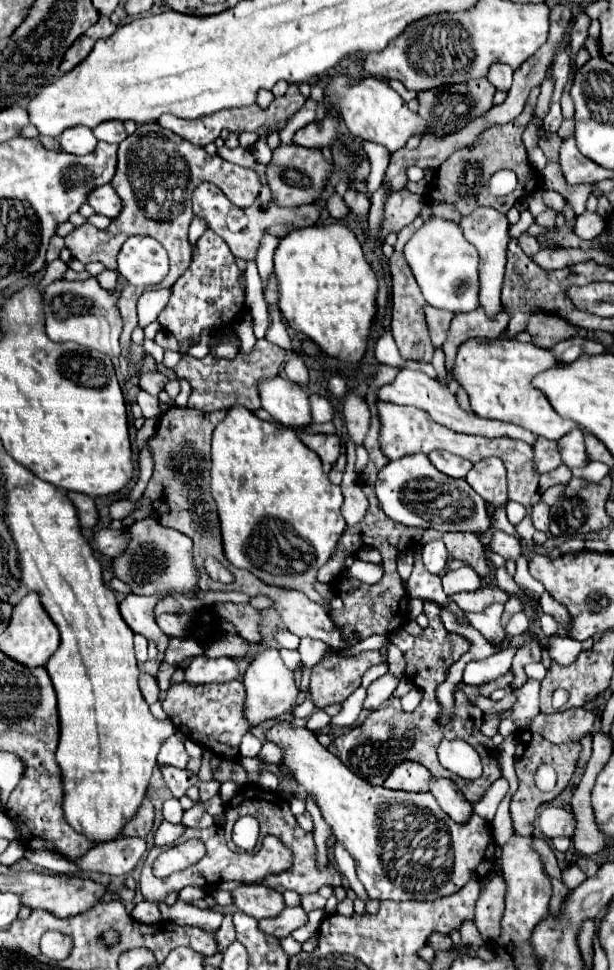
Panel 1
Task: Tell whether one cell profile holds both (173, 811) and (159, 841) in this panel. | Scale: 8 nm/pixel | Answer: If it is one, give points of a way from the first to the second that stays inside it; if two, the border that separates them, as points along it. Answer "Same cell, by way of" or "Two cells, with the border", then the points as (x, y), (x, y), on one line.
Two cells, with the border (163, 820), (169, 821), (174, 825), (182, 824)

